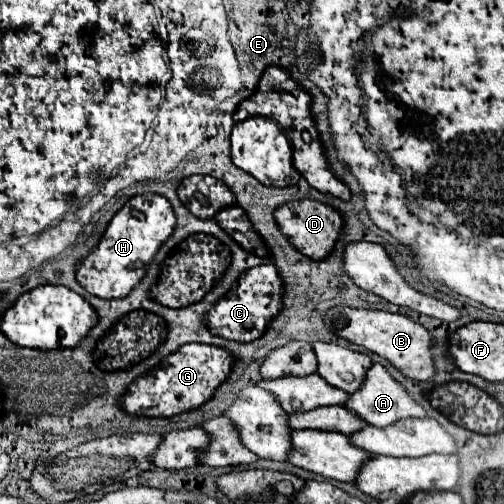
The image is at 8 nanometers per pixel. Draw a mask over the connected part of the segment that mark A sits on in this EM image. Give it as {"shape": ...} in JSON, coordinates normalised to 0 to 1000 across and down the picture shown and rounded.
{"shape":[[[740,722],[736,734],[728,738],[728,754],[720,758],[716,774],[696,782],[692,794],[685,798],[685,810],[692,810],[696,817],[704,817],[708,825],[716,825],[728,841],[736,845],[772,845],[772,841],[784,841],[800,829],[847,829],[847,817],[843,810],[815,794],[815,782],[800,770],[800,762],[792,762],[760,722]]]}

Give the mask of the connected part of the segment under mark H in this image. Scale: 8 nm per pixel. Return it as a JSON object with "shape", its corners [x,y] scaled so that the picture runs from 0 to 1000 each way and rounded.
{"shape":[[[276,385],[260,393],[216,440],[196,488],[157,520],[153,528],[153,556],[165,571],[196,591],[228,595],[252,587],[284,544],[292,540],[292,524],[315,500],[323,476],[339,468],[347,456],[347,421],[327,389],[315,385]]]}

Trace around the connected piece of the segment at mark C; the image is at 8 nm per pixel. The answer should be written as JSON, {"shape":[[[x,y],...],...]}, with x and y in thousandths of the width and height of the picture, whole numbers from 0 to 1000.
{"shape":[[[522,524],[478,544],[458,579],[450,579],[450,587],[435,595],[423,615],[415,615],[407,643],[427,667],[470,679],[498,679],[514,675],[514,667],[530,659],[530,643],[538,643],[538,635],[554,623],[554,611],[562,611],[562,552],[542,524]]]}

